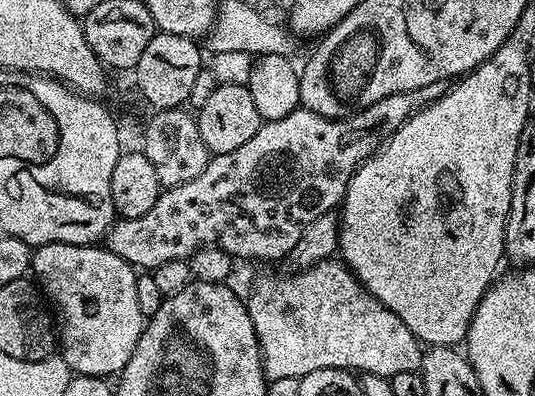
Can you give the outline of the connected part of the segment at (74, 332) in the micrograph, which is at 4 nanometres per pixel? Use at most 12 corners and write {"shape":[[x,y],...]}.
{"shape":[[48,243],[31,271],[70,372],[120,373],[143,330],[138,272]]}

